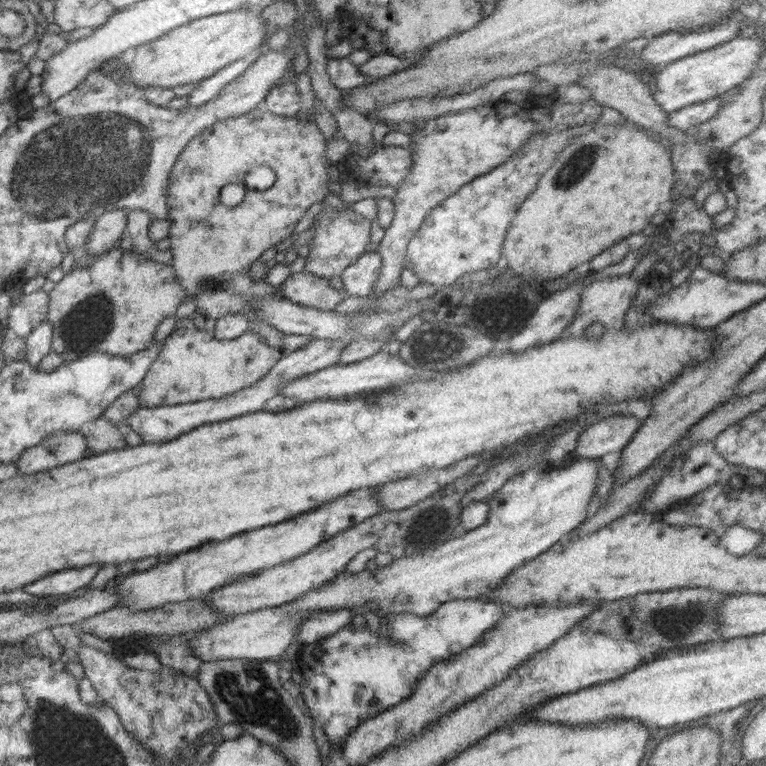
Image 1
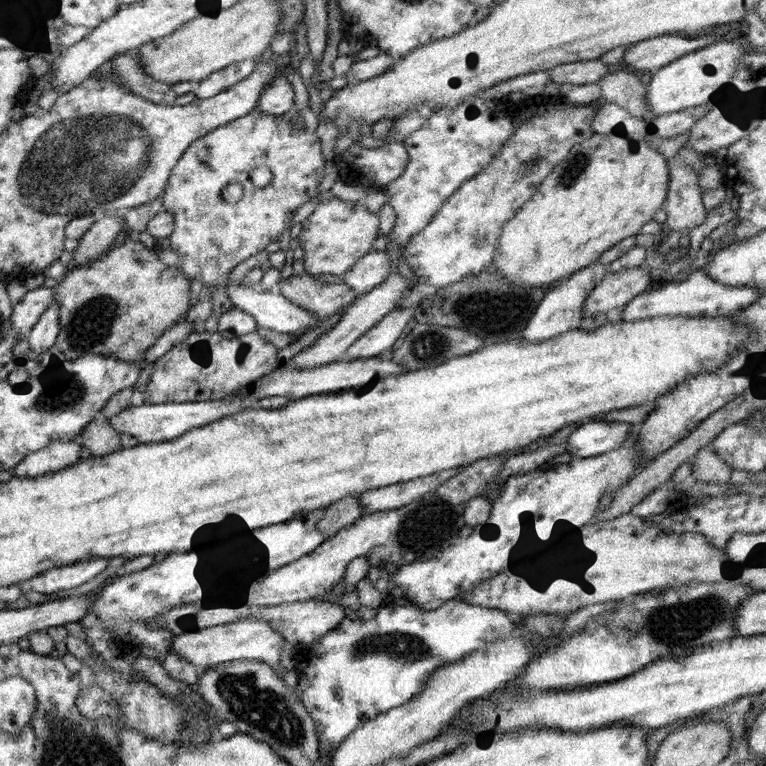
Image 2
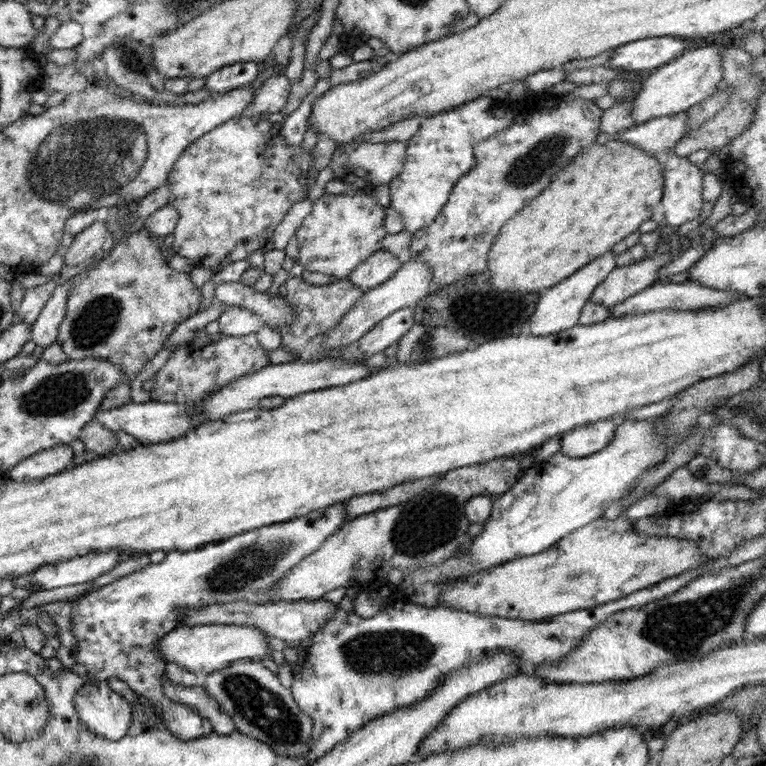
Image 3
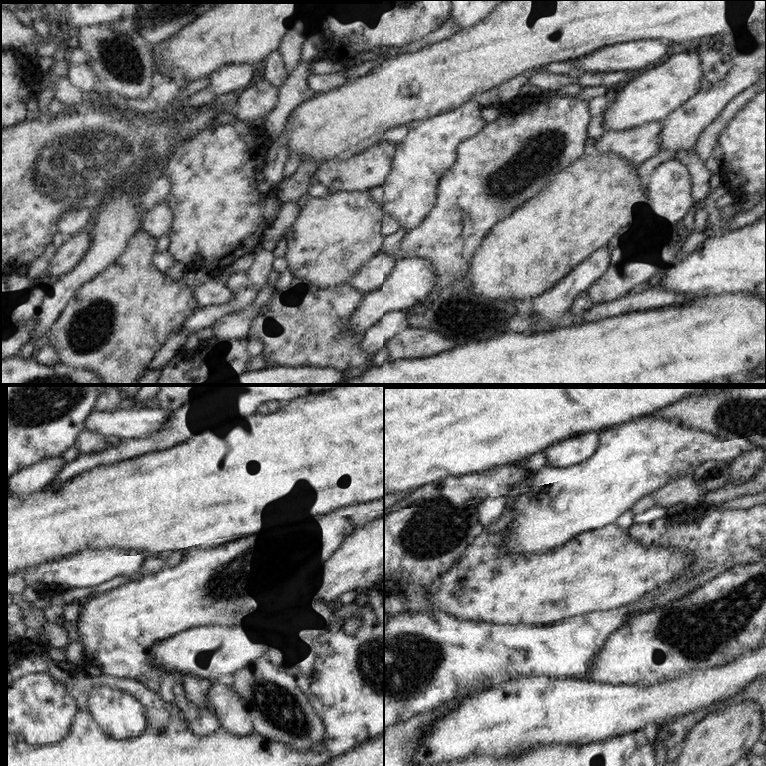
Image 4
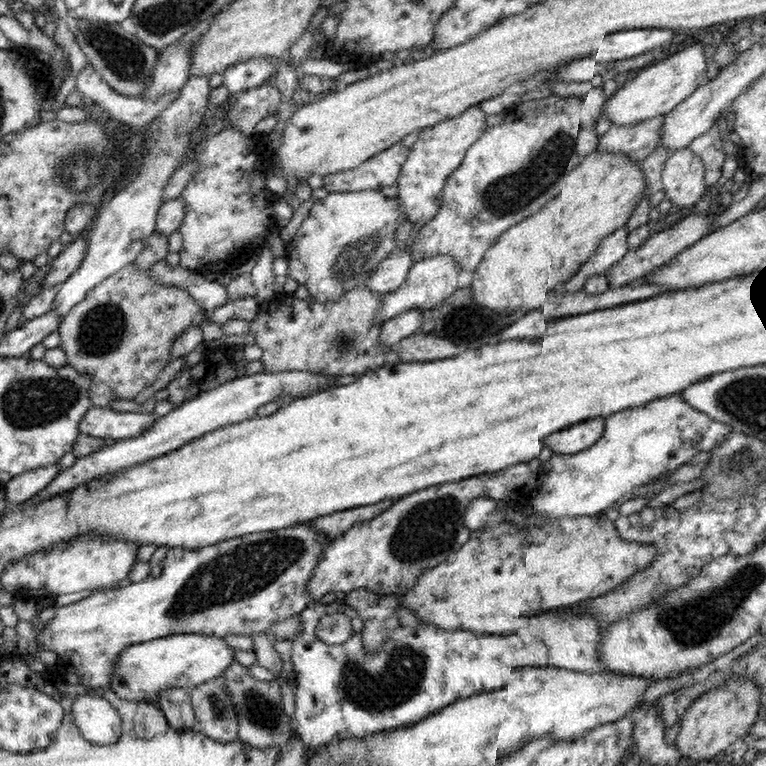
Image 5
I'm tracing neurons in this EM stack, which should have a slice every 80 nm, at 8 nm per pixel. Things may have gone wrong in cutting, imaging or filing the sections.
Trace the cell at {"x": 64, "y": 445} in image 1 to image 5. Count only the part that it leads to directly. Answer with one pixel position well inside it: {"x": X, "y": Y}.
{"x": 19, "y": 490}

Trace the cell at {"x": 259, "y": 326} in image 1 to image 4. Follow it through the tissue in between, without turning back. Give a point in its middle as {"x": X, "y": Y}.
{"x": 222, "y": 203}

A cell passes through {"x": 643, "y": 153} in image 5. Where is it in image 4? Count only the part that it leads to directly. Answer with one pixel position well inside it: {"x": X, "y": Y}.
{"x": 639, "y": 145}

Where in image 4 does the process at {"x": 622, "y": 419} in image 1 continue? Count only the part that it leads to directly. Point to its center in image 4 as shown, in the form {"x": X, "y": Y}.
{"x": 566, "y": 453}

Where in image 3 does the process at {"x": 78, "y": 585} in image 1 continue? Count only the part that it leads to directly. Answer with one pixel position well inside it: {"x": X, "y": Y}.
{"x": 80, "y": 570}

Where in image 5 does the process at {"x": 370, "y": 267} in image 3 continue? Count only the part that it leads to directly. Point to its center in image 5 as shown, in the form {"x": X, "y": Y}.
{"x": 391, "y": 275}

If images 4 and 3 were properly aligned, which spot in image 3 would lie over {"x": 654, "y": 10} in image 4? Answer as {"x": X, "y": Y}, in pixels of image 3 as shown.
{"x": 665, "y": 7}

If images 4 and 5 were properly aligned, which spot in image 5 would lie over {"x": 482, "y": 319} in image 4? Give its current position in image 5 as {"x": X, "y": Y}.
{"x": 491, "y": 325}

